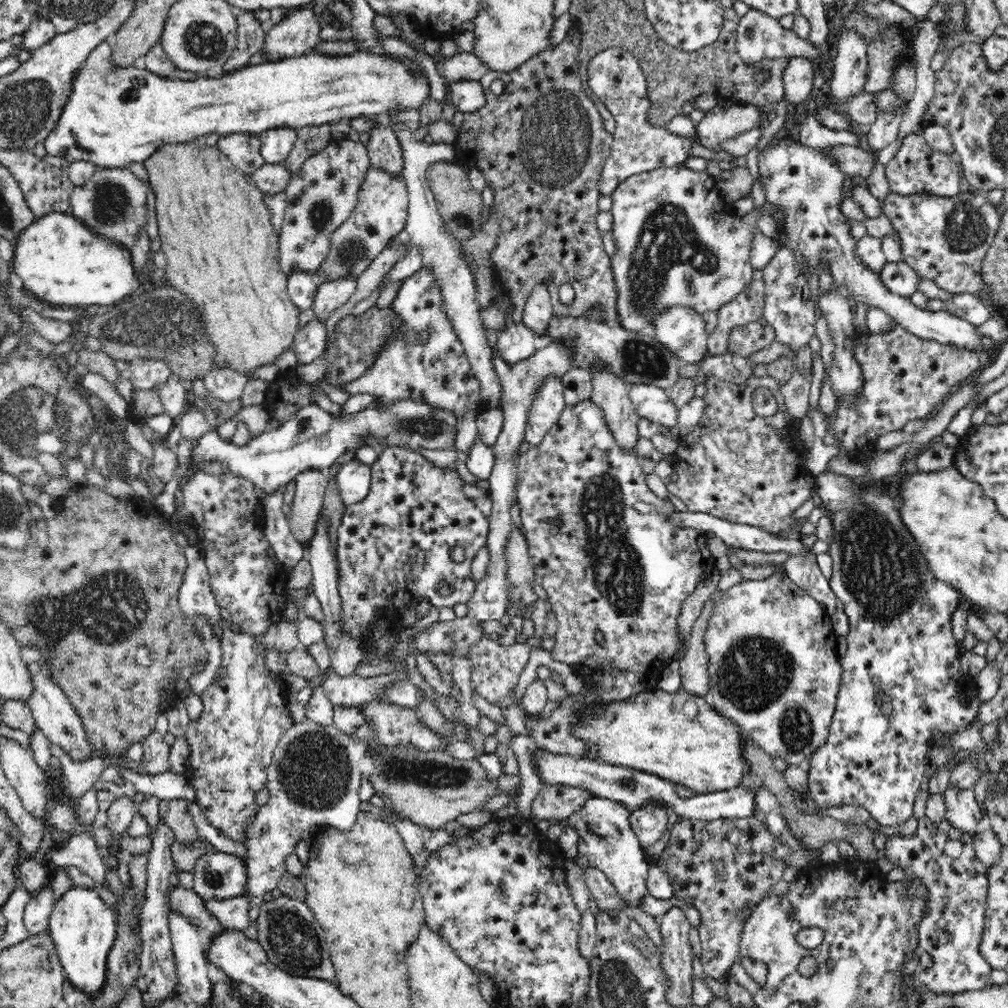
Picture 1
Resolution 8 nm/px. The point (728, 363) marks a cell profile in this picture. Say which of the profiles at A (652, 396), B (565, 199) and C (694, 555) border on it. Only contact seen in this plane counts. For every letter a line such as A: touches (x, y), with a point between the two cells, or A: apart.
A: apart
B: apart
C: apart

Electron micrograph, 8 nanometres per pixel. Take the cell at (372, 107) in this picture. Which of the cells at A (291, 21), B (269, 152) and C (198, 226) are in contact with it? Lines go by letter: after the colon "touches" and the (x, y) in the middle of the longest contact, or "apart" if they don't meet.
A: touches (297, 55)
B: touches (278, 127)
C: touches (169, 144)

